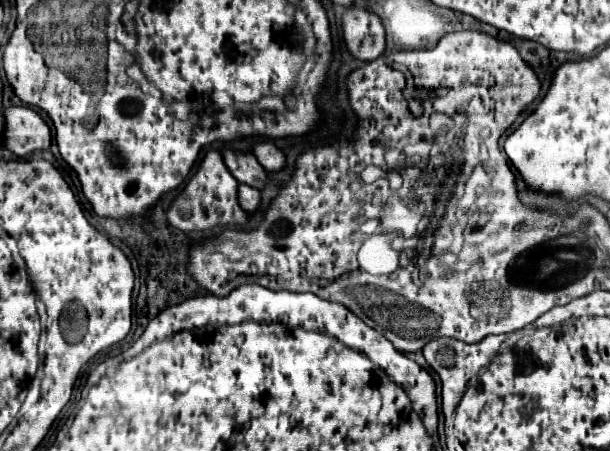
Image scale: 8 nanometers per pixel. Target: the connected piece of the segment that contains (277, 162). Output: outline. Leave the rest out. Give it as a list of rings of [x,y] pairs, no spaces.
[[[268,141],[256,143],[252,155],[266,171],[280,171],[284,167],[284,153],[274,143],[268,143]]]

